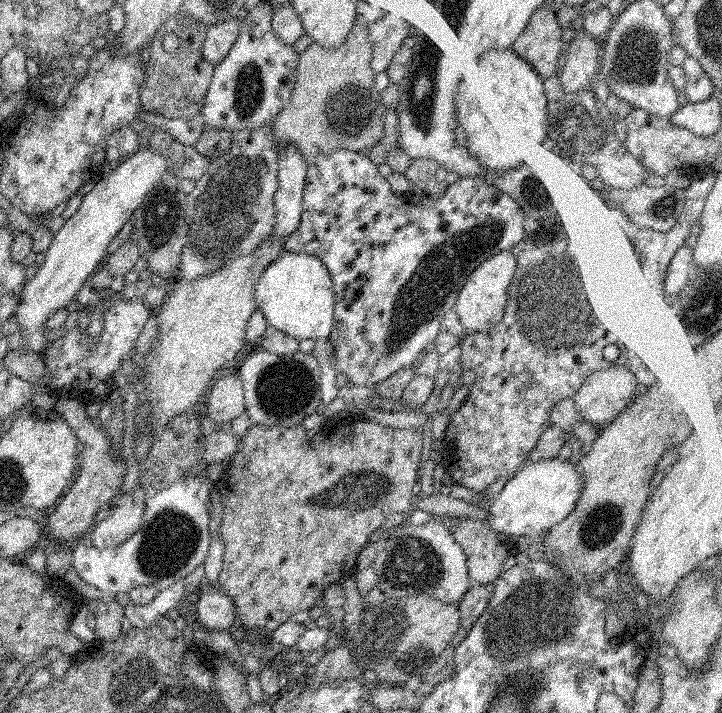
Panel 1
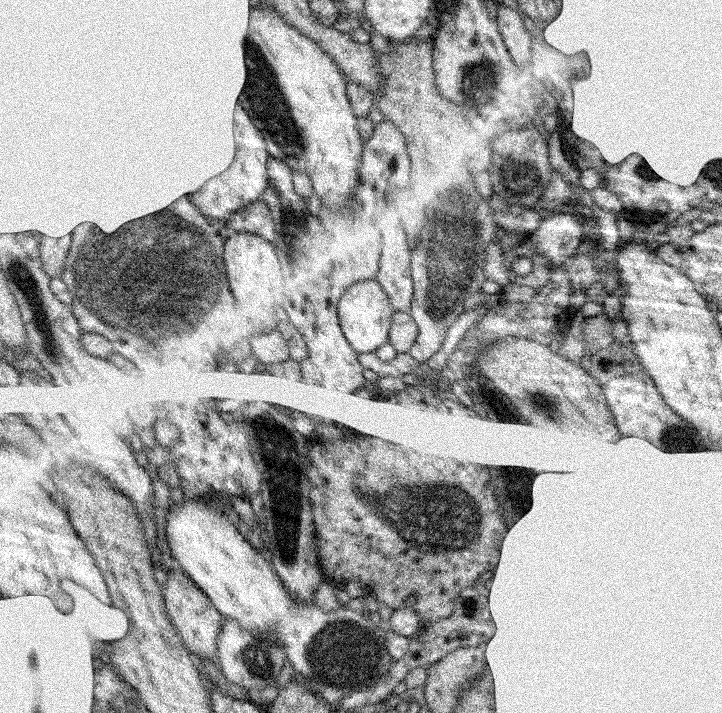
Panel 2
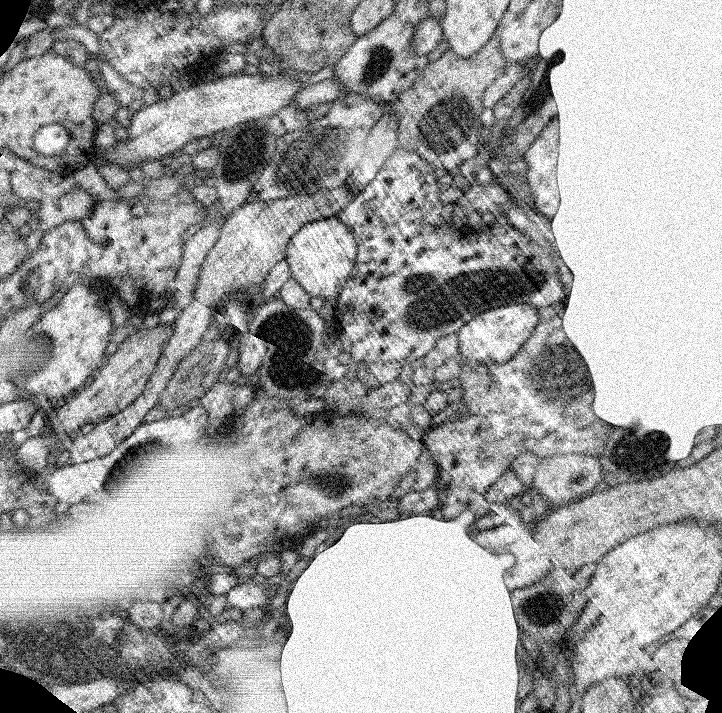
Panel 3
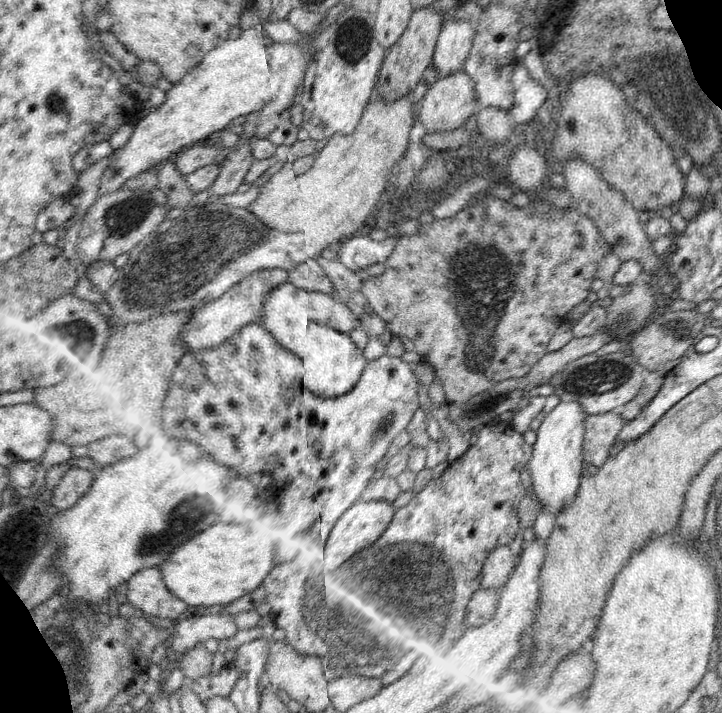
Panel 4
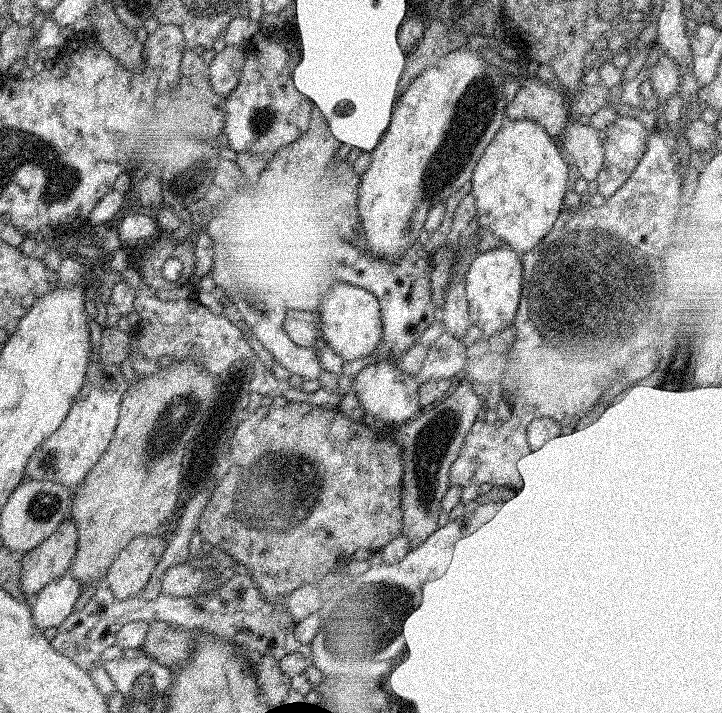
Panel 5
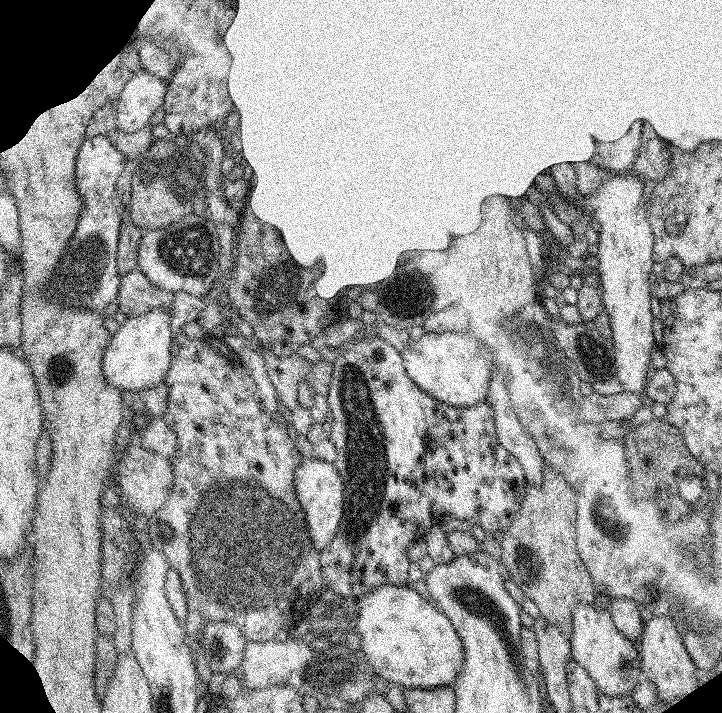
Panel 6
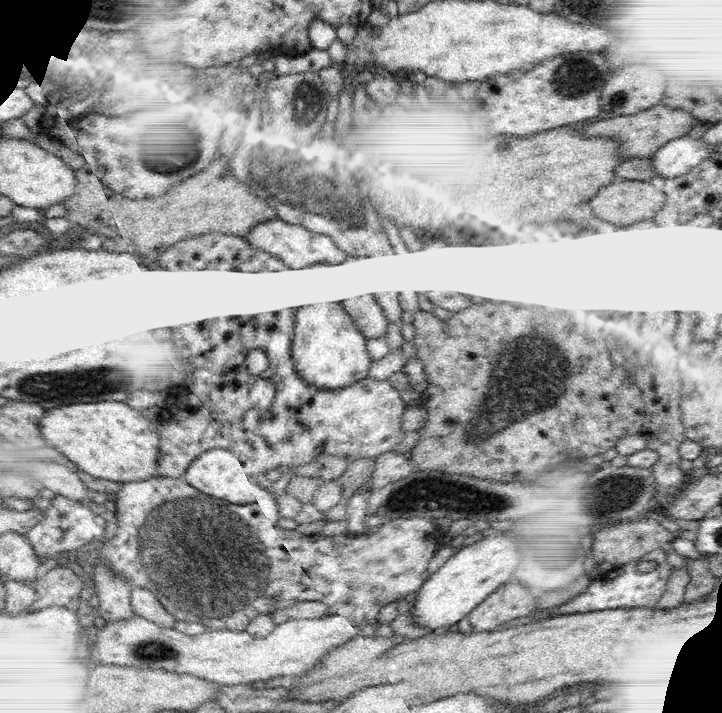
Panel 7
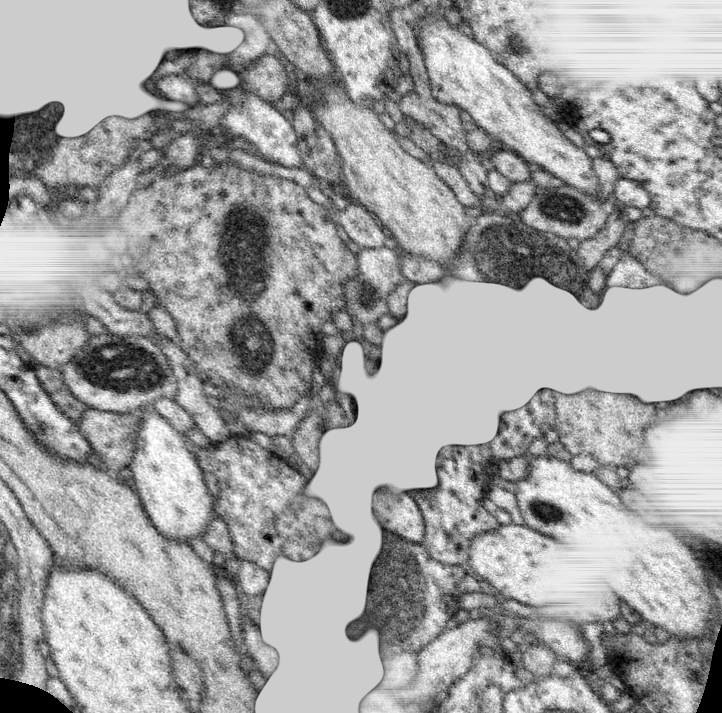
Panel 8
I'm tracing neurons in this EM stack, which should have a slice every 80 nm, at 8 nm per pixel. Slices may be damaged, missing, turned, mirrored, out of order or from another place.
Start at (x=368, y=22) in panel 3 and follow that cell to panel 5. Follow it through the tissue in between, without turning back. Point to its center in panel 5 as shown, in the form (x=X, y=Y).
(x=225, y=69)

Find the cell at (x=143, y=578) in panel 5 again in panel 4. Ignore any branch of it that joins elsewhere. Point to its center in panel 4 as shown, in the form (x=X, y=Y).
(x=448, y=104)

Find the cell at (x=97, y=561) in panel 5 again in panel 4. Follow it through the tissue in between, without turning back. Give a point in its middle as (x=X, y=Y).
(x=345, y=183)

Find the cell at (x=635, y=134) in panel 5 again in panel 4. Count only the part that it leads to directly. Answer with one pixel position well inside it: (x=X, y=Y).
(x=251, y=659)

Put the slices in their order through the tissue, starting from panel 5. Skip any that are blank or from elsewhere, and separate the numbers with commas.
5, 2, 7, 4, 8, 6, 1, 3

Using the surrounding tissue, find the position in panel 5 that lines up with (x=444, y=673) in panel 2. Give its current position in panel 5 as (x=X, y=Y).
(x=260, y=665)

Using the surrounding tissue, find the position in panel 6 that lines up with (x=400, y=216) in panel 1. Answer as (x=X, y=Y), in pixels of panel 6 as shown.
(x=431, y=498)

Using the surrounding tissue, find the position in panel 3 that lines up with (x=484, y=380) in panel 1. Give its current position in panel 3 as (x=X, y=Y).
(x=469, y=409)

